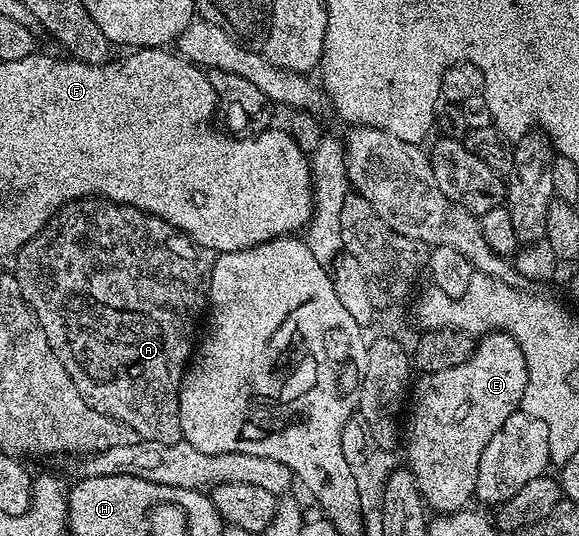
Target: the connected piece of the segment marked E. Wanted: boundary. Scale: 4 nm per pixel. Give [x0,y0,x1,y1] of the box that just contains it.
[408,333,527,513]

